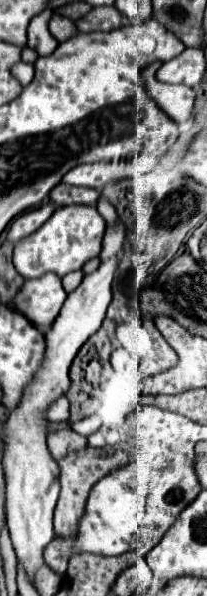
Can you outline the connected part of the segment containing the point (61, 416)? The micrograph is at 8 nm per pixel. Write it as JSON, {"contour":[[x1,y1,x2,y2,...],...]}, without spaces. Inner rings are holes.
{"contour":[[59,397,51,409,47,411,47,417,49,421,55,421,55,423,69,423,69,401,67,397]]}

